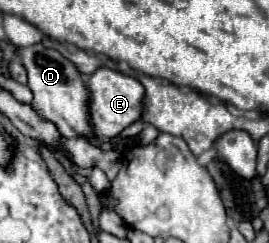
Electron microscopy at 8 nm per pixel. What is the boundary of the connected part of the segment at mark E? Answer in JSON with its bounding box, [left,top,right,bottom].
[88,67,144,139]

